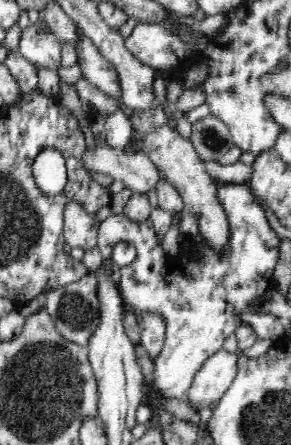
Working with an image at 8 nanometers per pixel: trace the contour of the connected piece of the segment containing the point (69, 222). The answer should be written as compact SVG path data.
M69 200L64 208L64 238L72 248L81 248L87 252L97 247L98 230L97 214L87 212L86 204L79 200Z

